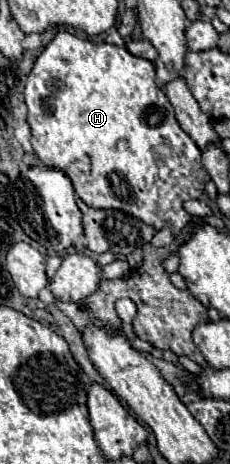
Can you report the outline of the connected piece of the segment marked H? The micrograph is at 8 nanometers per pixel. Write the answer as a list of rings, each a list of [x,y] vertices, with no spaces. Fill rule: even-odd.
[[[58,31],[56,37],[46,45],[42,55],[36,59],[36,63],[34,63],[34,67],[32,67],[30,75],[28,75],[28,81],[26,81],[24,99],[26,99],[26,105],[28,105],[28,123],[30,123],[30,129],[32,129],[30,143],[34,147],[34,153],[40,157],[40,161],[44,165],[58,167],[72,179],[72,185],[74,185],[78,197],[86,205],[90,205],[94,209],[120,209],[120,211],[130,213],[132,217],[144,221],[146,225],[152,225],[154,229],[170,227],[174,231],[174,235],[176,235],[176,233],[180,233],[182,227],[186,227],[186,223],[190,223],[194,219],[192,215],[188,215],[182,209],[182,203],[188,201],[188,199],[200,197],[204,193],[204,187],[210,181],[210,177],[204,171],[204,165],[200,163],[200,149],[180,129],[180,125],[178,125],[178,121],[174,117],[174,109],[172,109],[170,101],[166,99],[164,91],[160,91],[156,87],[154,79],[156,79],[156,71],[154,71],[154,65],[148,59],[136,57],[124,47],[116,47],[116,45],[110,45],[110,43],[92,43],[92,41],[84,41],[84,39],[76,37],[76,35],[72,35],[68,31]]]

